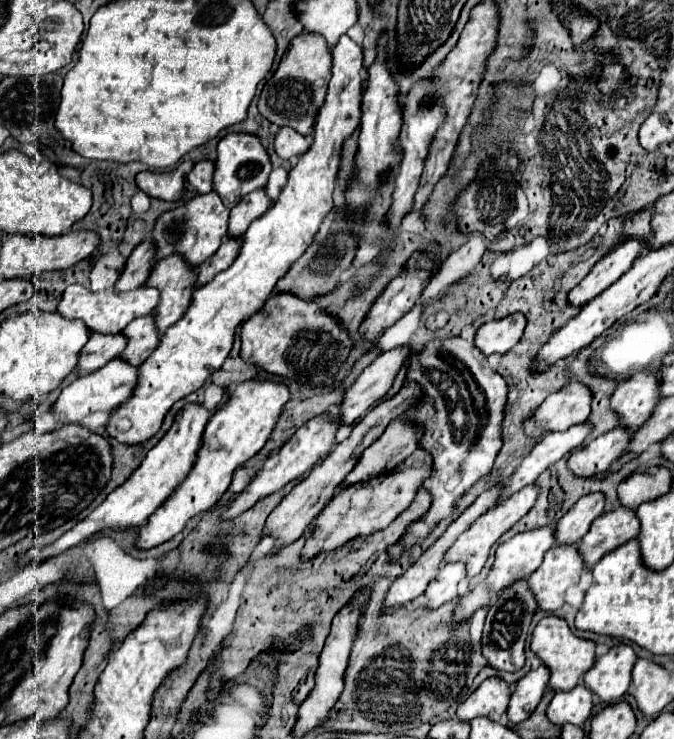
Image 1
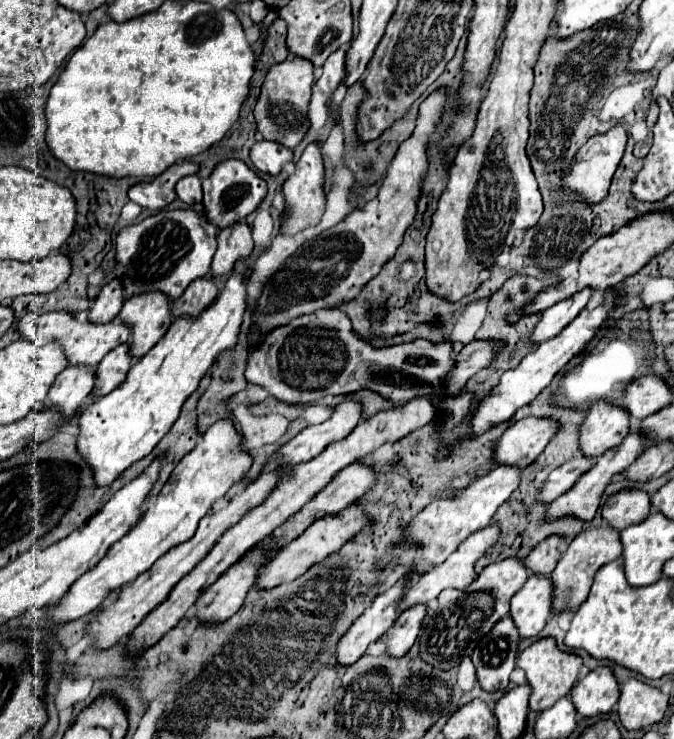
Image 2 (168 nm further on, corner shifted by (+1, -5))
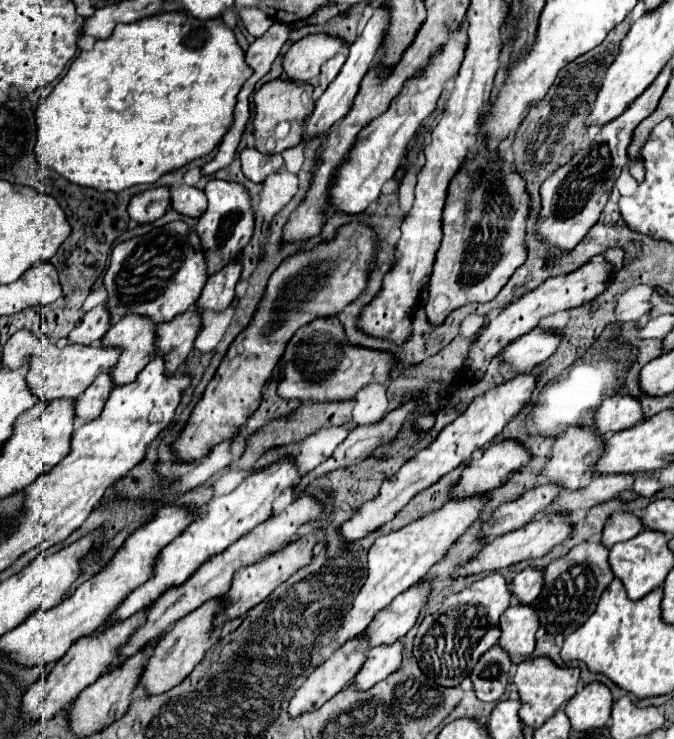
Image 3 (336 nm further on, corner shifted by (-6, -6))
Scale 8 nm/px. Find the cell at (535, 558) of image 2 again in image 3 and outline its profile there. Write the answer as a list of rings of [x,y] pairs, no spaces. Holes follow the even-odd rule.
[[[526,567],[522,573],[518,573],[514,577],[510,591],[512,591],[512,597],[516,599],[516,603],[530,605],[542,591],[542,573],[534,567]]]

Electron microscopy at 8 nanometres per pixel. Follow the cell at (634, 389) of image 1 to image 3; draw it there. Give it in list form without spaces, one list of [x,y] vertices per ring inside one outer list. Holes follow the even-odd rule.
[[[568,427],[556,437],[550,459],[540,475],[562,489],[576,489],[582,475],[602,455],[604,443],[590,427]]]

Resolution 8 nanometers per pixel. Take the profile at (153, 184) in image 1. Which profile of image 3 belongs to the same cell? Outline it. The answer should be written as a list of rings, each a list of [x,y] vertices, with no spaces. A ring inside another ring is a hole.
[[[166,187],[148,189],[148,191],[134,195],[130,199],[128,215],[138,225],[146,225],[146,223],[154,223],[156,219],[160,219],[168,207],[170,207],[170,201],[168,201],[168,189]]]

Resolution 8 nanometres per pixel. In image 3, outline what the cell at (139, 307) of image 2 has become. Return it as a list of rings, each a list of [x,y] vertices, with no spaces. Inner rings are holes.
[[[128,315],[112,325],[102,345],[122,349],[120,359],[110,369],[114,385],[126,385],[136,379],[136,375],[148,365],[152,355],[156,355],[156,325],[140,315]]]

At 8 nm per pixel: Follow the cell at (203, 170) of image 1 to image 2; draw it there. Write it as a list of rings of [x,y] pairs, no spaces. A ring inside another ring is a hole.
[[[197,174],[181,178],[179,184],[177,184],[177,196],[187,204],[201,202],[201,198],[203,198],[203,194],[201,194],[201,178]]]

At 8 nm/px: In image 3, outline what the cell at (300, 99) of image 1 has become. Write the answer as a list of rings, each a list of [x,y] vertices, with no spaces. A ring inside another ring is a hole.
[[[274,79],[258,89],[254,95],[254,147],[260,153],[282,153],[288,147],[296,147],[300,143],[300,135],[304,129],[304,119],[314,109],[312,87],[306,83],[292,83],[288,79]]]

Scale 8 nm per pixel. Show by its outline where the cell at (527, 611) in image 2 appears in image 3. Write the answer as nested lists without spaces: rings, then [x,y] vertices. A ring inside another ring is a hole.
[[[510,605],[504,611],[504,615],[500,617],[500,641],[498,641],[498,645],[508,655],[528,657],[528,655],[532,655],[532,651],[536,647],[536,639],[534,639],[536,631],[538,631],[538,617],[536,617],[534,607],[530,607],[530,605]]]

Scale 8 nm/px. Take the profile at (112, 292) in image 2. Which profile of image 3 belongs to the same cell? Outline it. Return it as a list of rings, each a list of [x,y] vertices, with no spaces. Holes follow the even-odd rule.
[[[102,303],[90,309],[84,315],[84,319],[72,329],[72,333],[68,335],[68,343],[70,345],[94,345],[104,337],[108,329],[110,329],[110,313],[106,305]]]

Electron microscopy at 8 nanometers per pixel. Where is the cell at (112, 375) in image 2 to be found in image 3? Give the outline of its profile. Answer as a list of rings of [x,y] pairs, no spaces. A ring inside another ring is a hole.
[[[108,373],[98,375],[92,381],[92,385],[82,393],[82,397],[76,399],[76,403],[74,403],[74,415],[76,415],[76,419],[88,423],[88,421],[92,421],[92,419],[96,419],[100,415],[106,399],[110,395],[110,391],[114,389],[114,385],[110,383],[108,377],[110,377]]]

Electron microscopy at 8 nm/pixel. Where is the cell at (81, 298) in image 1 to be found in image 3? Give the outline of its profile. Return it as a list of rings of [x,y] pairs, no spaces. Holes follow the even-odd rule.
[[[22,329],[16,335],[12,335],[8,339],[8,343],[4,345],[2,369],[10,371],[10,369],[18,369],[18,367],[28,363],[30,369],[26,373],[26,383],[40,403],[48,403],[48,401],[56,401],[56,399],[76,401],[82,395],[82,391],[86,387],[90,387],[90,383],[100,373],[108,371],[118,361],[118,357],[120,357],[118,349],[114,351],[114,349],[108,349],[102,345],[90,345],[90,347],[66,345],[66,347],[58,349],[56,343],[46,341],[44,337]]]

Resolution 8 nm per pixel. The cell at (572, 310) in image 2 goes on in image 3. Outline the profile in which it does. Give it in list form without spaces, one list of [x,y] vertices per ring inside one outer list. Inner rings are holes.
[[[532,329],[530,333],[518,337],[502,351],[502,361],[508,365],[516,375],[534,371],[538,365],[542,365],[558,347],[560,335]]]

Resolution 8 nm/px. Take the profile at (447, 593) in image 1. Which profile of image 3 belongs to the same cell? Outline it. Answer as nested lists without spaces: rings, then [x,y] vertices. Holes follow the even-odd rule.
[[[396,641],[394,645],[374,647],[366,653],[366,661],[350,685],[356,691],[364,693],[370,687],[374,687],[378,681],[382,681],[390,673],[394,673],[400,667],[400,661],[402,661],[402,643],[400,641]]]

